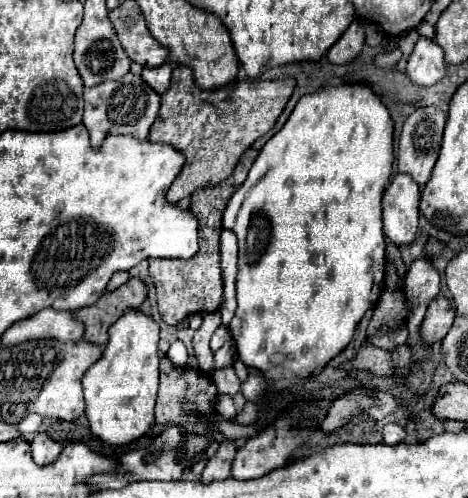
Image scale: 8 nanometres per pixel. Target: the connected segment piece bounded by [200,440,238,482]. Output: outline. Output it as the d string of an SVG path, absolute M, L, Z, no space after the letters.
M226 440L220 444L218 452L208 460L204 472L202 472L202 482L212 482L212 480L224 480L230 476L232 470L232 462L234 462L234 454L236 454L238 446L236 440Z

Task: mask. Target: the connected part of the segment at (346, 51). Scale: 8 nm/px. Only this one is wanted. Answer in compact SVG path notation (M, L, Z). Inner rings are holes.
M356 18L346 28L346 32L338 38L338 42L328 50L328 60L332 64L344 64L344 62L356 58L360 54L362 46L364 46L364 30L362 30L360 20Z

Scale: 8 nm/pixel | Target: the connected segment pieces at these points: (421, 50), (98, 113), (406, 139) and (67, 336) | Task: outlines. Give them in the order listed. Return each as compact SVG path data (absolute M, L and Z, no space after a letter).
M420 38L408 56L406 76L416 86L432 86L446 74L446 62L442 48L428 38Z
M130 72L116 82L102 82L98 86L84 88L84 100L84 126L88 128L90 144L96 150L110 134L130 134L136 140L146 140L160 108L160 96L140 76L134 76Z
M434 106L414 110L408 116L408 120L404 122L404 128L400 134L400 146L398 146L398 170L402 174L410 174L414 178L414 182L418 182L418 186L426 186L432 176L432 168L434 168L434 164L438 160L438 152L440 152L444 124L446 124L446 114Z
M42 310L24 322L16 322L2 334L2 348L18 344L18 342L30 342L30 340L60 340L60 342L78 342L82 338L82 324L72 318L70 312L58 312L58 310Z

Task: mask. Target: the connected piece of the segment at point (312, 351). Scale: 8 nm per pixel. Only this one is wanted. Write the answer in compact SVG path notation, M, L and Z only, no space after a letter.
M368 84L330 86L326 90L306 94L298 100L286 124L262 146L256 162L248 172L248 178L238 188L238 192L230 198L222 216L222 224L224 228L232 230L238 236L240 258L238 258L238 278L236 278L238 308L228 328L234 338L238 358L246 366L262 368L262 372L266 372L266 378L272 382L274 388L286 388L294 380L310 376L312 372L320 370L328 360L332 360L336 354L340 354L350 344L354 336L354 328L360 322L360 318L366 314L368 308L372 308L378 302L384 290L384 266L386 266L386 244L382 234L380 198L390 180L392 162L394 162L394 120L390 118L390 112L382 104L380 96L374 94L374 90Z

